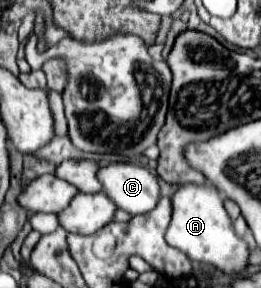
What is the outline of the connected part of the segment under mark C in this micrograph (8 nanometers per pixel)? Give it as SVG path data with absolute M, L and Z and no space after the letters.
M111 163L107 167L99 167L97 179L101 181L105 195L129 215L151 211L161 195L157 177L141 165Z

